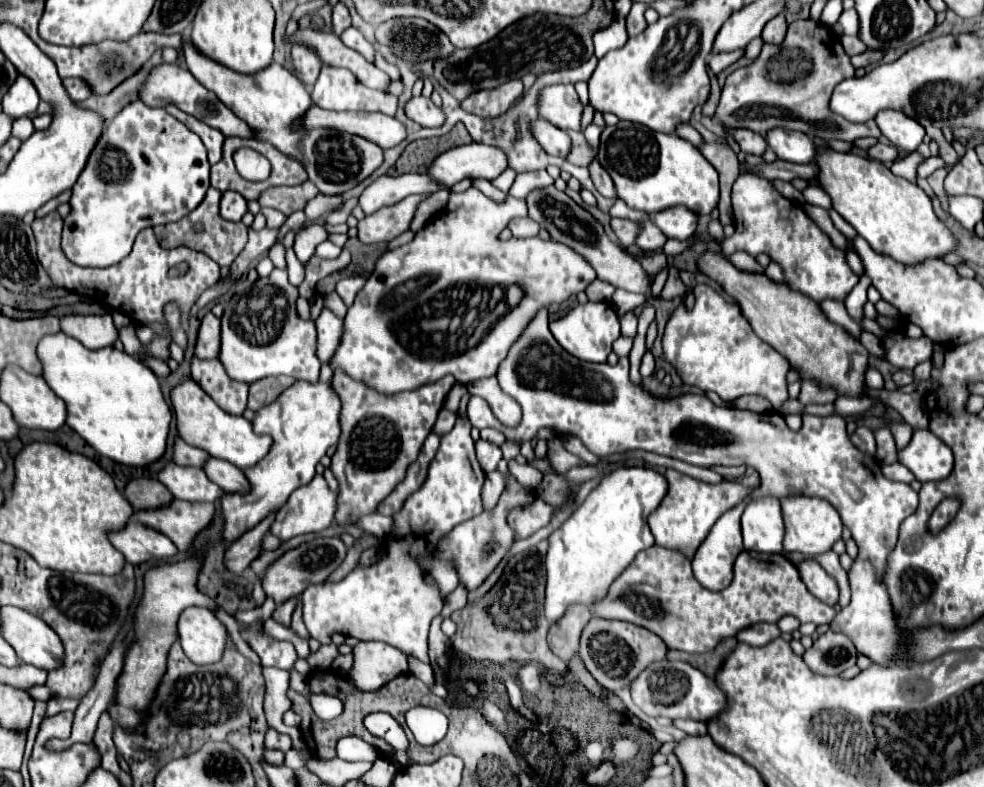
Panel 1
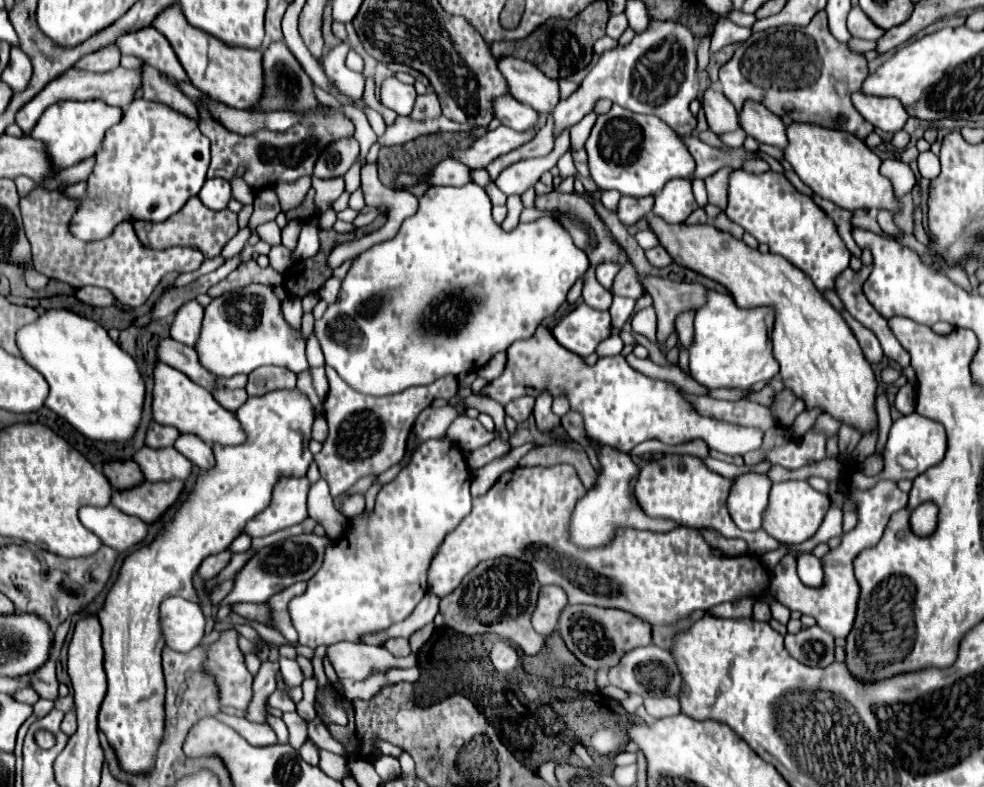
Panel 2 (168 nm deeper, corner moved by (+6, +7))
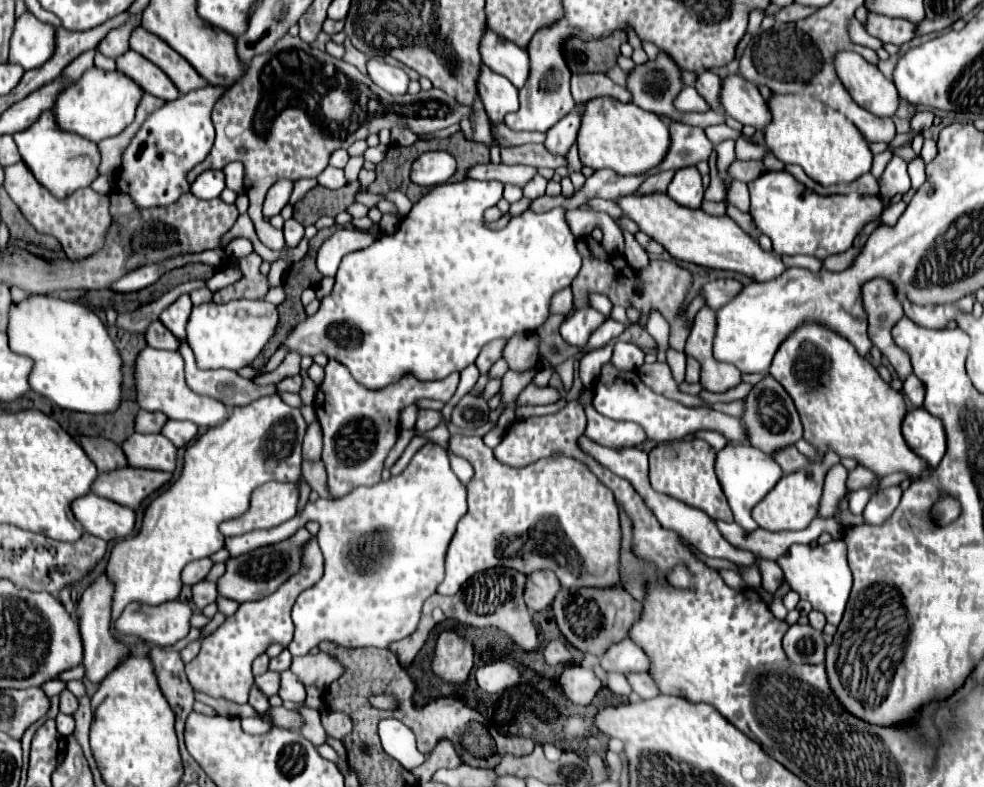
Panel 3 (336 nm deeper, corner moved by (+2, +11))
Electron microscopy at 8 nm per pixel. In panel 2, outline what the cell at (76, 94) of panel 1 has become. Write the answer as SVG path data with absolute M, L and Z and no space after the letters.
M106 45L96 53L90 53L80 61L76 61L74 67L92 73L106 73L106 71L114 71L118 65L120 65L120 51L116 49L116 45Z

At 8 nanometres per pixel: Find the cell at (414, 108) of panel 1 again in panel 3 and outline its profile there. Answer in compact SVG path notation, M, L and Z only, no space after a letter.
M370 57L366 67L368 67L368 77L378 87L382 87L384 91L388 91L392 95L406 93L410 79L408 79L408 75L400 67L392 67L392 65L380 61L378 57Z

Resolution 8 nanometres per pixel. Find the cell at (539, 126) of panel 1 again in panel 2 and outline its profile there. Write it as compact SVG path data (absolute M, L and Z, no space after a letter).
M510 95L498 97L494 101L494 117L500 119L502 125L508 125L508 127L512 127L516 131L536 129L540 125L538 113L532 107L516 101Z

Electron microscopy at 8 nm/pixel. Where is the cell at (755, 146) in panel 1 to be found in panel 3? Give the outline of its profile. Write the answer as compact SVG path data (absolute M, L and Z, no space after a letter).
M702 71L698 77L696 77L696 83L694 83L696 91L712 105L712 109L720 109L720 103L718 103L718 95L720 95L720 87L722 87L722 79L712 73L712 71Z

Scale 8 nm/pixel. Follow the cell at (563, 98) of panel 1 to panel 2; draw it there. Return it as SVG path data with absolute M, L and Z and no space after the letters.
M502 57L498 61L498 69L508 81L510 95L516 101L530 105L538 113L554 113L556 103L560 101L558 81L544 77L536 65L514 57Z

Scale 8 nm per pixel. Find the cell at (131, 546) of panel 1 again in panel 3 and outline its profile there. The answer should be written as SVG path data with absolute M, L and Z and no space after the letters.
M88 493L72 501L70 511L84 527L84 531L104 541L128 537L134 531L134 523L136 523L136 515L130 507L122 507L94 493Z

